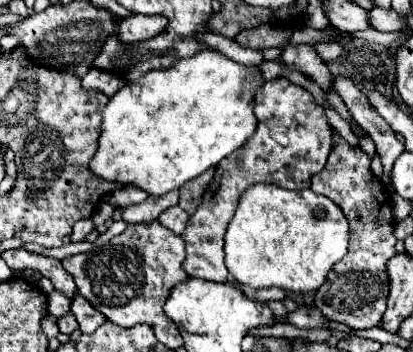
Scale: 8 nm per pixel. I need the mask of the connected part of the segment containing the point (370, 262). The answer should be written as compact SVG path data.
M333 129L333 141L335 145L327 165L321 173L313 175L311 189L341 207L349 221L351 233L347 255L333 265L325 283L315 293L315 307L337 323L345 323L353 329L369 329L381 321L385 301L389 297L387 261L397 253L397 237L393 235L393 205L385 185L371 171L371 157L357 145L349 145L337 129Z

